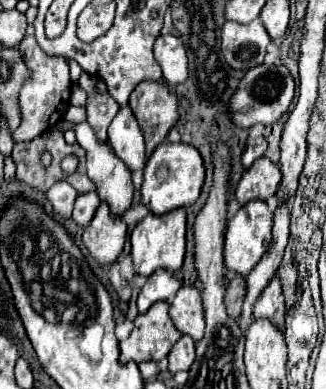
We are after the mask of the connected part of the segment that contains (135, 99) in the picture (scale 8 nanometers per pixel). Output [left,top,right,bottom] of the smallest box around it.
[128,81,178,155]

